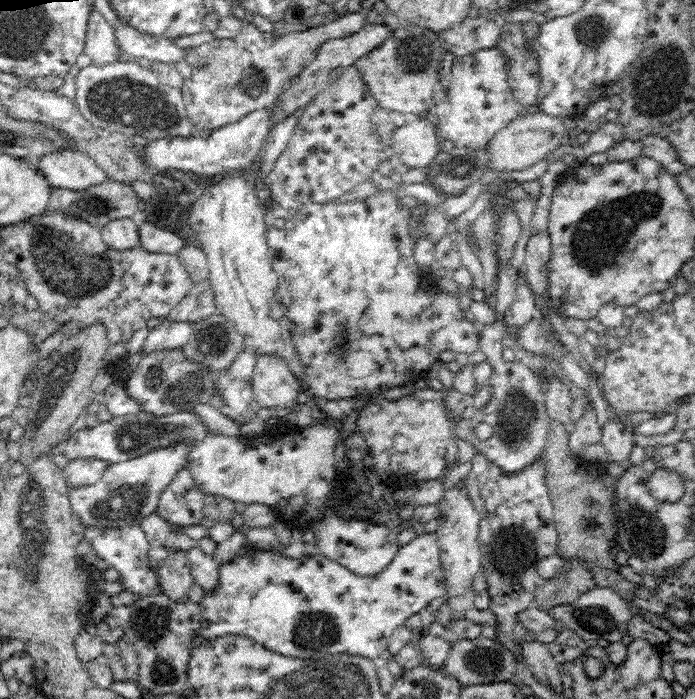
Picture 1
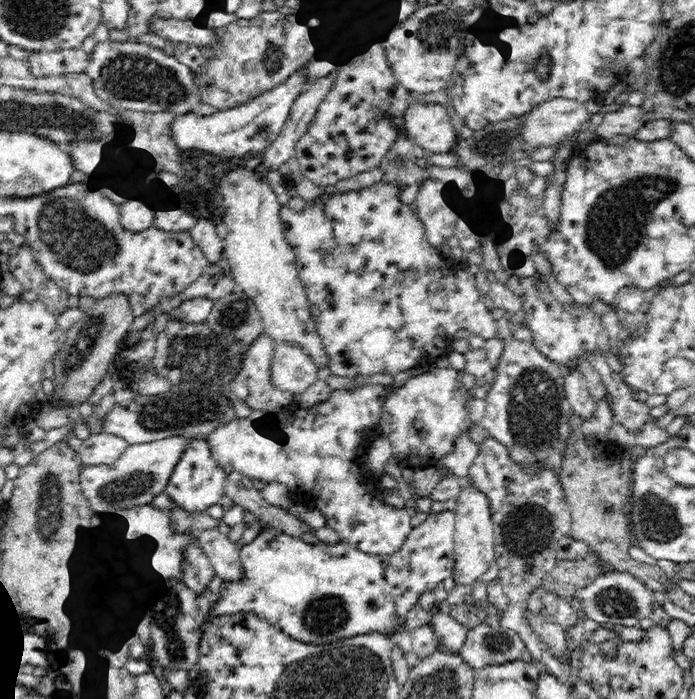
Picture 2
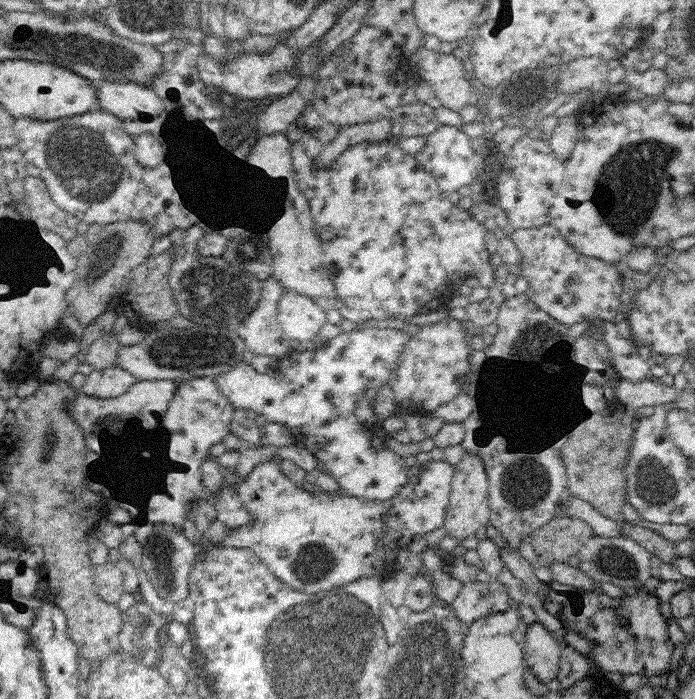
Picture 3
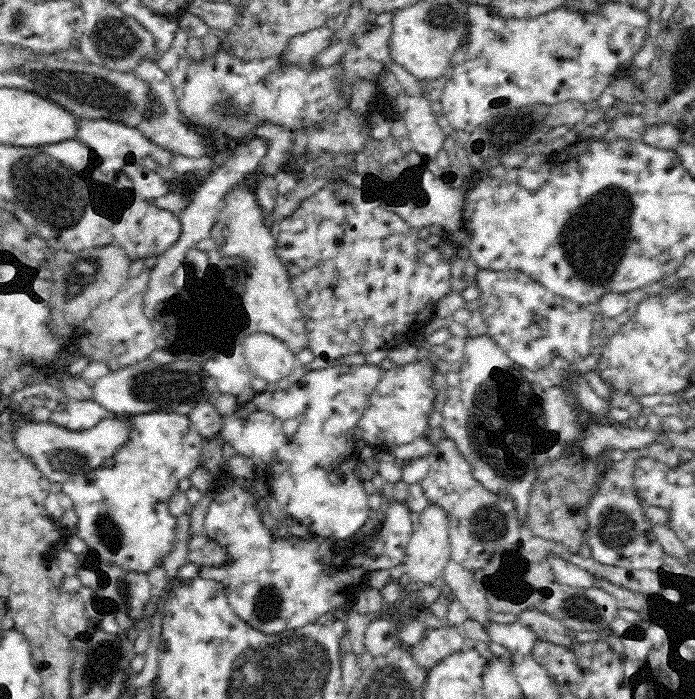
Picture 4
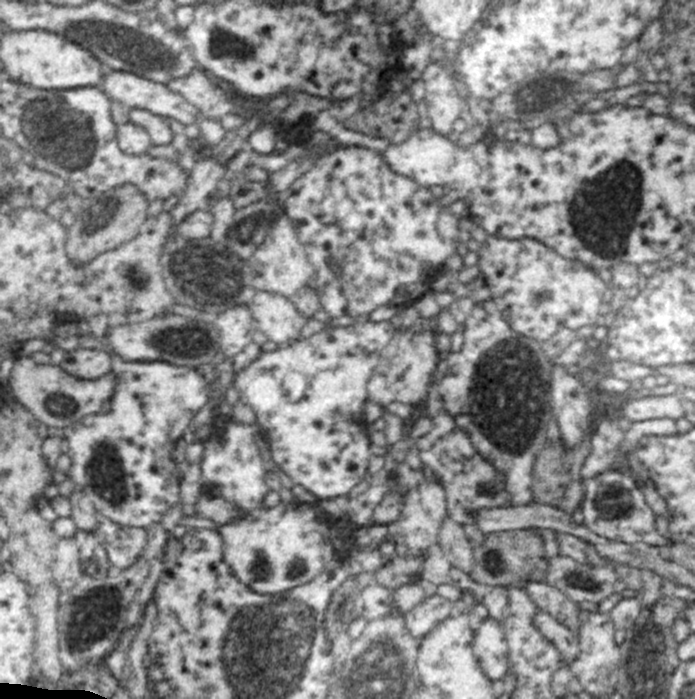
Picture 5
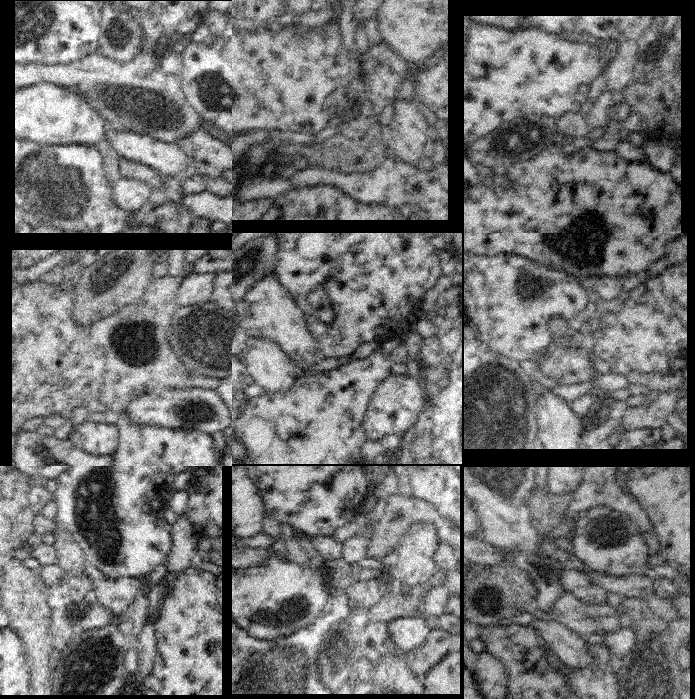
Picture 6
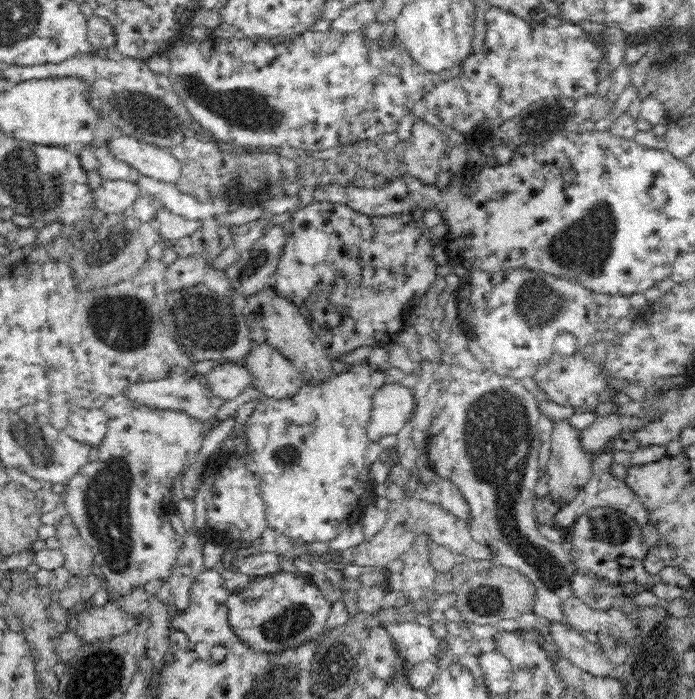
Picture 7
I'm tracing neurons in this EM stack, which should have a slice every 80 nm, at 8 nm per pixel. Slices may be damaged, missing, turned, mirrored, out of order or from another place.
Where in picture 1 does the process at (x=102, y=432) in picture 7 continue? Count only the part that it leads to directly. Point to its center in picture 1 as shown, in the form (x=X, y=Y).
(x=83, y=472)

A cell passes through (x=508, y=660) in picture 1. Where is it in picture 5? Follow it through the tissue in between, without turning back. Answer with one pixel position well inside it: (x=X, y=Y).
(x=423, y=620)

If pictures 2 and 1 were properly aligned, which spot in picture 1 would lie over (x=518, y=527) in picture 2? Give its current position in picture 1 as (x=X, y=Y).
(x=501, y=547)

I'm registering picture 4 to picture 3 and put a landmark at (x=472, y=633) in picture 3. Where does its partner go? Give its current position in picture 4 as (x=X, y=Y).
(x=433, y=673)

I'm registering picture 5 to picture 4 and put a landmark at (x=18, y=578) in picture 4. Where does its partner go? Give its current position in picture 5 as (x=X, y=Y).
(x=16, y=521)

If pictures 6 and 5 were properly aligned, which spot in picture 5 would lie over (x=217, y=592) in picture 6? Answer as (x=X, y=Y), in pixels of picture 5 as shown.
(x=224, y=550)

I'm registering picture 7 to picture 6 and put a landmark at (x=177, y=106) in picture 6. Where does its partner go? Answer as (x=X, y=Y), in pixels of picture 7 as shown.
(x=163, y=105)

